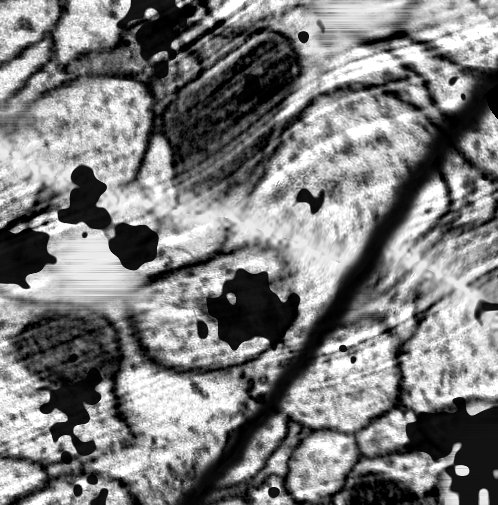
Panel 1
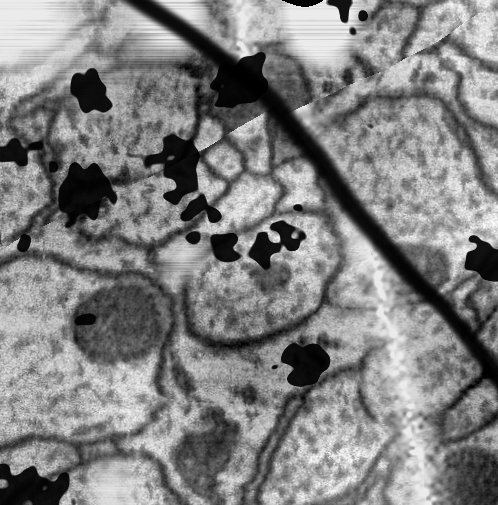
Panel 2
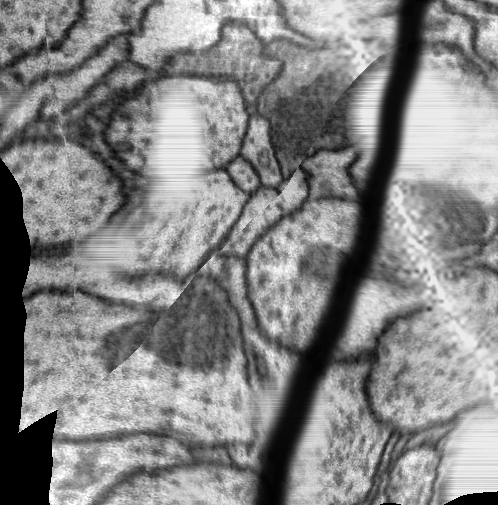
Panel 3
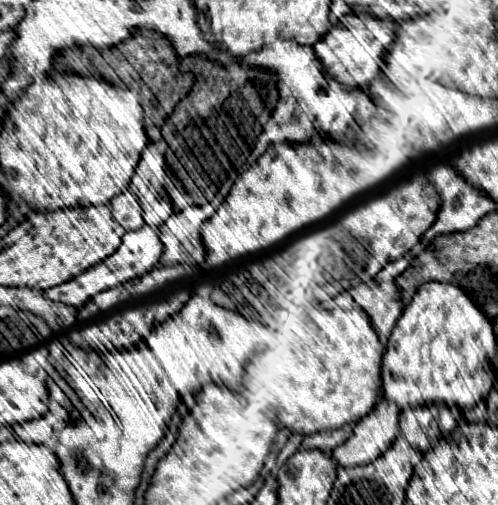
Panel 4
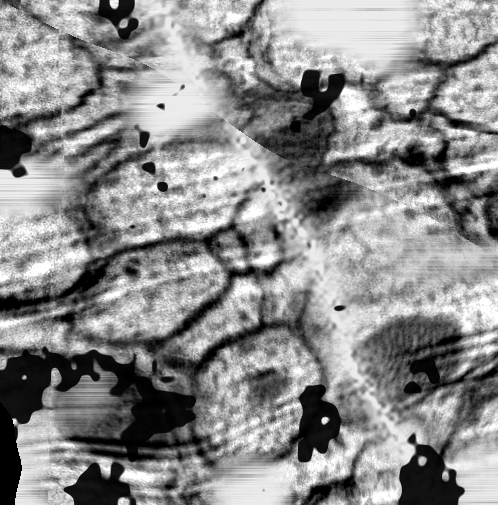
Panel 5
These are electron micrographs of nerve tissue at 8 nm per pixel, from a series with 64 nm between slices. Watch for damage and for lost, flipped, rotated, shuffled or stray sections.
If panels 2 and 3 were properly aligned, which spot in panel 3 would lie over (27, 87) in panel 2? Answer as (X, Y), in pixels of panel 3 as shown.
(77, 92)

